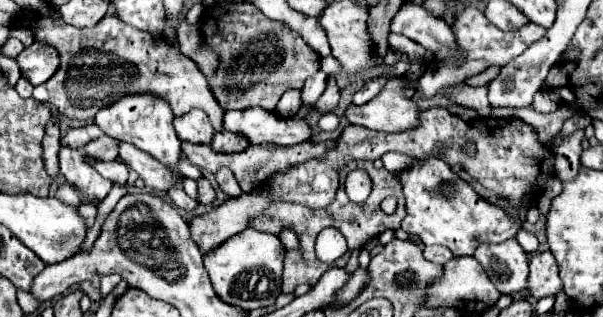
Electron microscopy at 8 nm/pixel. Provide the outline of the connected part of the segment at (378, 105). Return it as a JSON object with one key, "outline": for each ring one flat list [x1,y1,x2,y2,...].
{"outline":[[390,79,384,89,362,107,348,107,346,117,354,125,362,125,366,129,384,131,384,133,400,133,416,129,420,119,420,109,414,101,406,101,400,97,400,89,404,89,402,79]]}

